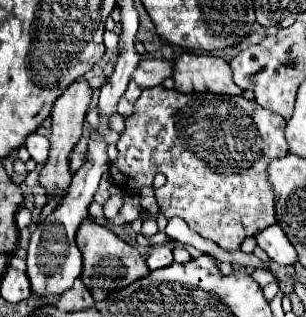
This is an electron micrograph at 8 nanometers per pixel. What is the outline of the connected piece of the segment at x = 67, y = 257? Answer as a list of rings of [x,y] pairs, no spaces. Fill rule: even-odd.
[[[92,131],[90,135],[90,147],[88,147],[88,161],[74,173],[72,185],[68,195],[64,197],[62,205],[52,211],[52,215],[36,227],[32,233],[30,245],[28,245],[28,269],[26,275],[32,285],[32,293],[38,297],[48,297],[48,295],[60,295],[72,287],[72,283],[80,277],[82,273],[82,255],[76,247],[74,235],[84,217],[88,217],[88,205],[98,191],[98,181],[102,173],[106,173],[110,167],[108,155],[106,155],[106,143],[98,131]]]

